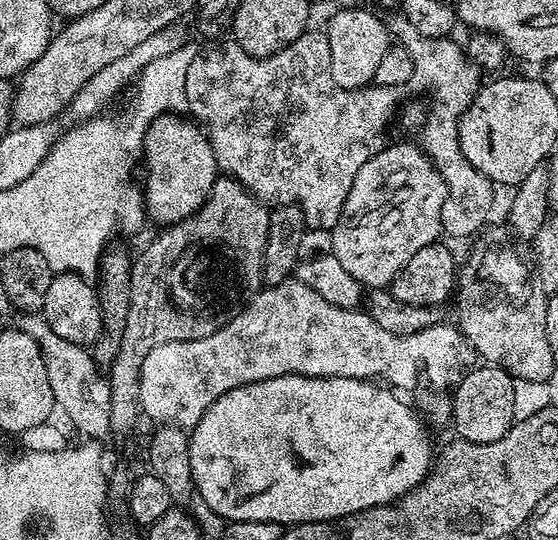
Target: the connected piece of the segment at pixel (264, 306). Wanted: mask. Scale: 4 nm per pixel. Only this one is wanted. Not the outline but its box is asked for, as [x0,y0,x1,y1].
[141,279,473,431]

